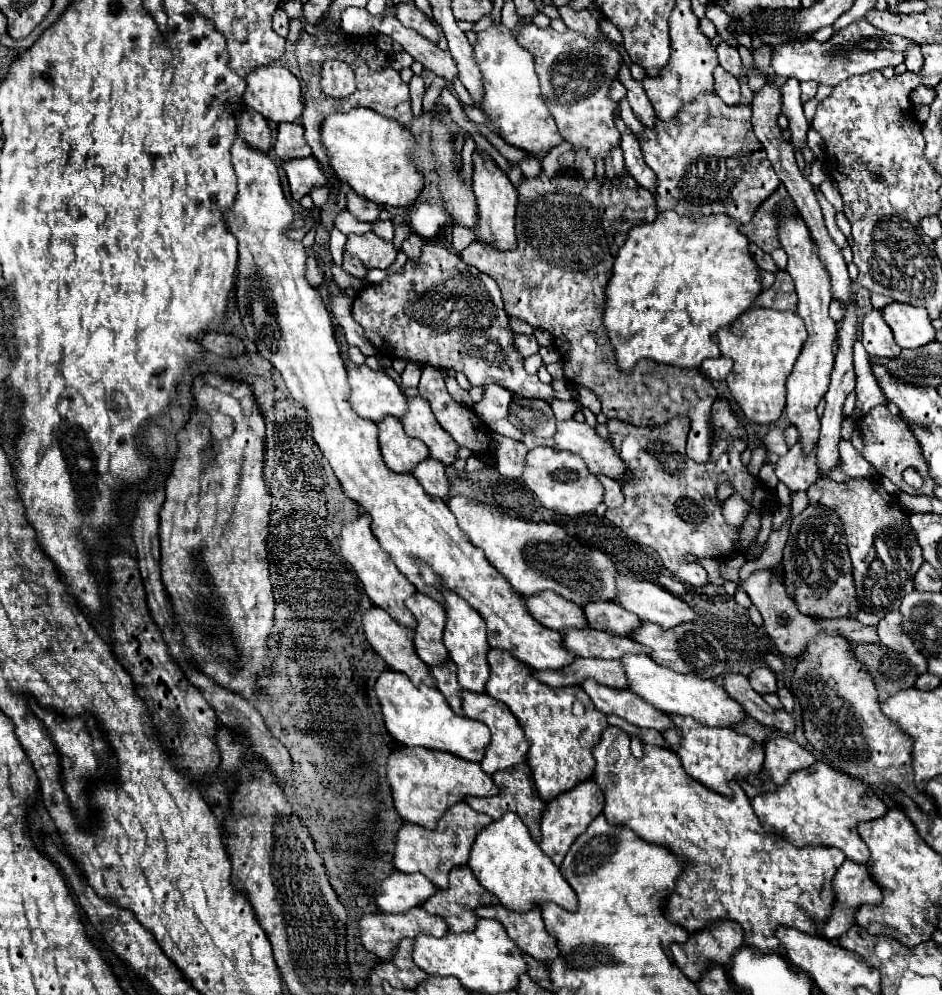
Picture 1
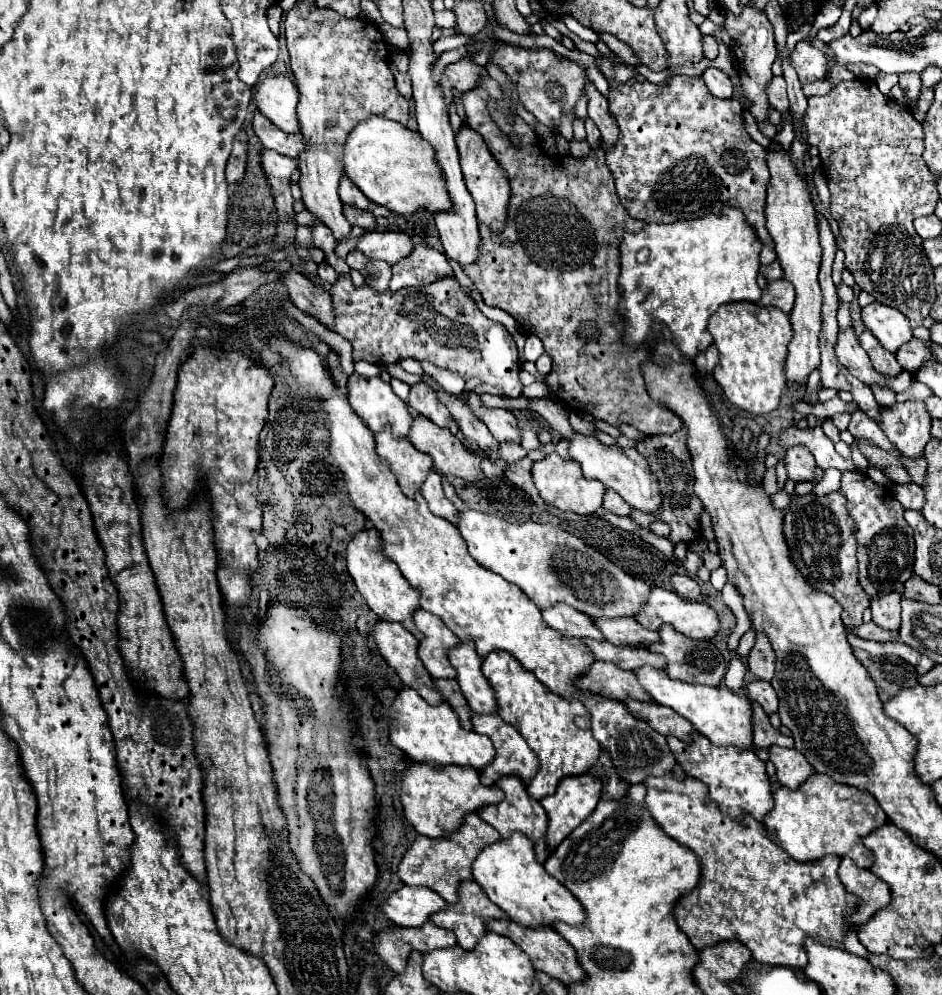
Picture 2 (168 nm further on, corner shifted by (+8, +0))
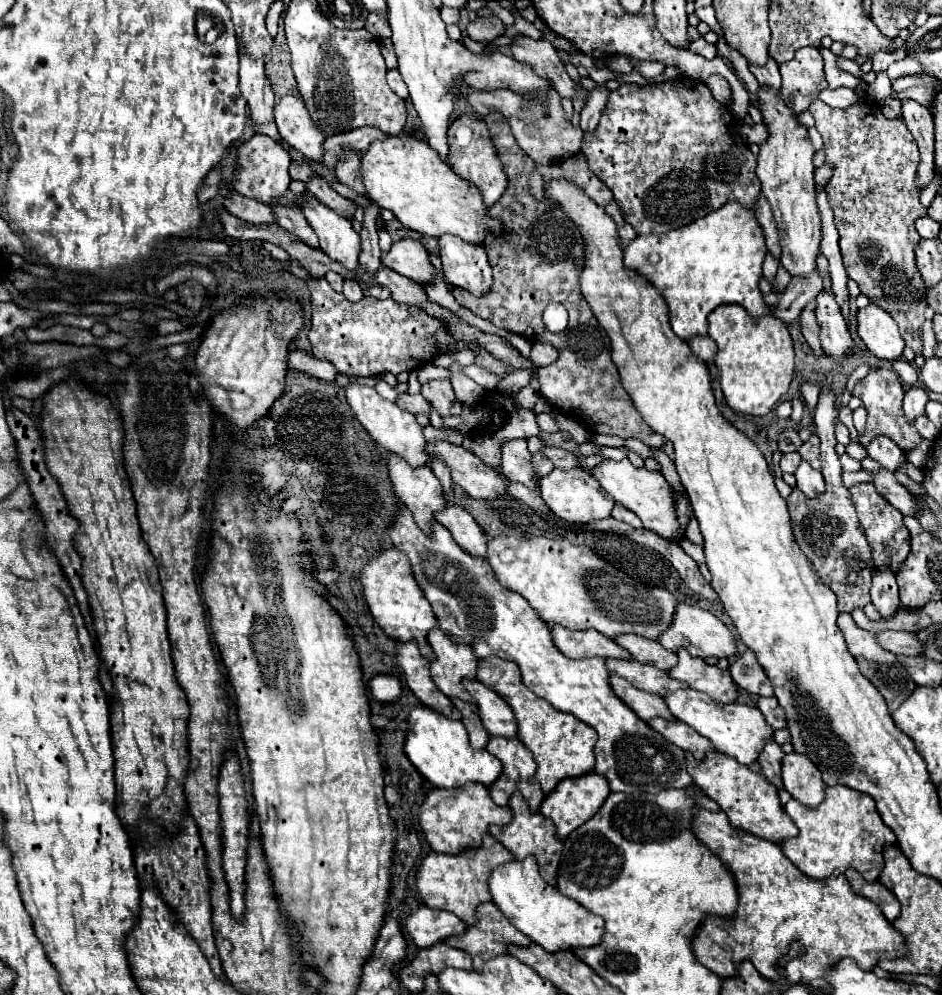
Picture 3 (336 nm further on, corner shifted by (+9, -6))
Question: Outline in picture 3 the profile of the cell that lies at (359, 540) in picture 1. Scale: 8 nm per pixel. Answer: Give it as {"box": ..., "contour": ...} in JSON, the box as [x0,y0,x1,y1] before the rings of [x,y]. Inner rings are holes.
{"box":[362,549,438,661],"contour":[[[384,549],[378,557],[374,557],[362,571],[362,585],[364,585],[364,597],[366,603],[376,619],[376,623],[382,627],[382,631],[396,639],[396,641],[416,641],[422,655],[428,661],[434,661],[432,647],[428,645],[428,631],[438,627],[438,619],[430,607],[430,603],[424,599],[412,571],[406,555],[398,549]]]}

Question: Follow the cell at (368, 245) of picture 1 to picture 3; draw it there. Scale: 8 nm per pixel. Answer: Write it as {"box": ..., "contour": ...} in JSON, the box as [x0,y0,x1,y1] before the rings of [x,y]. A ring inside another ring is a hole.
{"box":[382,239,434,285],"contour":[[[402,239],[398,243],[392,243],[392,249],[382,257],[382,263],[420,285],[428,285],[434,281],[434,267],[428,257],[430,255],[422,243]]]}

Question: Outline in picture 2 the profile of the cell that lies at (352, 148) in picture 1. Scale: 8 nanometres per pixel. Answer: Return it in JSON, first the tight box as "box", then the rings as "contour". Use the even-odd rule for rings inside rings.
{"box":[343,117,451,215],"contour":[[[367,117],[359,121],[347,135],[343,147],[343,173],[359,187],[363,195],[375,205],[383,205],[399,215],[411,215],[419,207],[427,211],[449,211],[451,199],[447,197],[445,179],[435,163],[433,149],[417,133],[391,121],[387,117]]]}

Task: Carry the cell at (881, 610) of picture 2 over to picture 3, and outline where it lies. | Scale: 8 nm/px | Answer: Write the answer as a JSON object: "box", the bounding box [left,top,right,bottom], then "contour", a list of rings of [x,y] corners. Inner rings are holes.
{"box":[870,571,900,617],"contour":[[[876,571],[872,577],[870,595],[872,595],[874,607],[882,613],[882,617],[892,617],[900,607],[898,585],[896,585],[894,573],[892,571]]]}

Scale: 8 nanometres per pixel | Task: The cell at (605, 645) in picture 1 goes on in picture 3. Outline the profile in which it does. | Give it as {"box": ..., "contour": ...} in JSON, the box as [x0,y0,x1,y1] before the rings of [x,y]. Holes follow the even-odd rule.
{"box":[606,659,690,695],"contour":[[[606,659],[610,673],[616,673],[630,681],[634,687],[642,691],[650,691],[654,695],[666,695],[666,691],[688,689],[690,685],[672,679],[666,671],[656,669],[654,665],[642,665],[638,661],[622,661],[622,659]]]}

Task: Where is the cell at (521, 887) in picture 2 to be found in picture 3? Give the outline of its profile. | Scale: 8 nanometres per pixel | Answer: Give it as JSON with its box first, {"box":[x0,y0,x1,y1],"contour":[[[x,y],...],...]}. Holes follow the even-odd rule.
{"box":[490,857,604,953],"contour":[[[534,857],[498,867],[490,877],[490,893],[492,901],[498,905],[498,909],[502,909],[510,923],[550,953],[570,951],[578,947],[594,947],[604,935],[602,917],[586,911],[580,903],[562,895],[556,887],[550,887],[540,877]]]}

